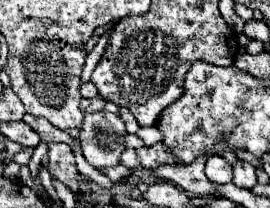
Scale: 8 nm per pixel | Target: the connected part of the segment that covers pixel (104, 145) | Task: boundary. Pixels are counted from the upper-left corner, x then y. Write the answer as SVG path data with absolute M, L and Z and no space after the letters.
M108 110L84 114L80 130L80 146L86 162L98 170L118 166L120 156L126 150L124 136L126 126L120 116Z

